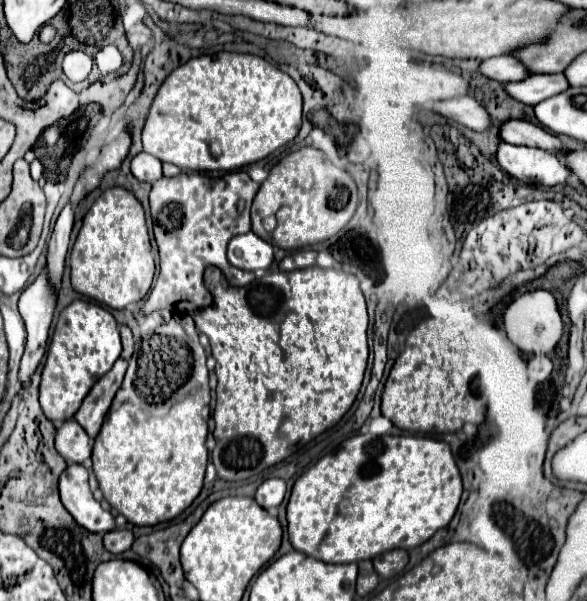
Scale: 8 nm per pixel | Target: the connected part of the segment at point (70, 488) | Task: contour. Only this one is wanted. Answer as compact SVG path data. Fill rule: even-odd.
M70 464L60 476L60 498L72 518L88 532L108 532L116 528L114 516L92 496L88 470L82 464Z

